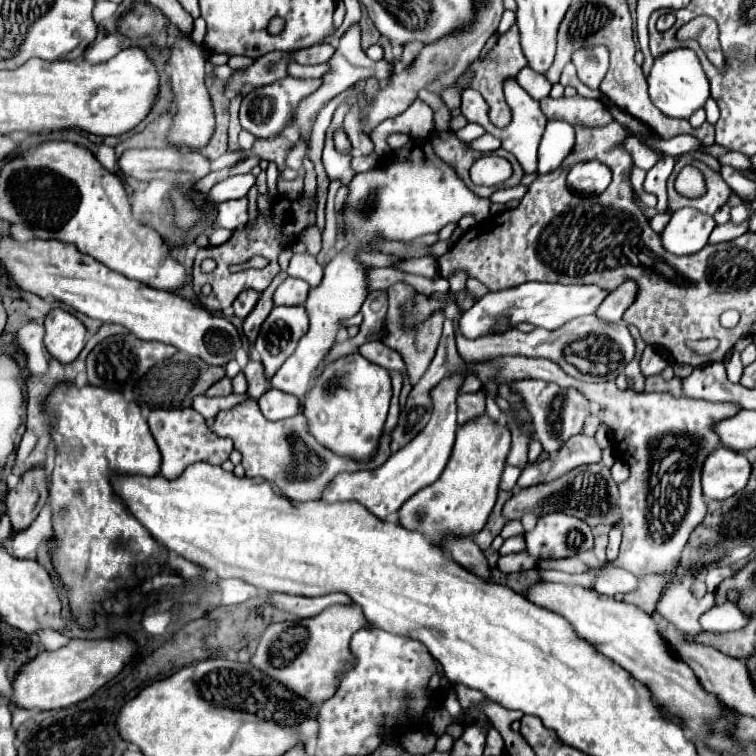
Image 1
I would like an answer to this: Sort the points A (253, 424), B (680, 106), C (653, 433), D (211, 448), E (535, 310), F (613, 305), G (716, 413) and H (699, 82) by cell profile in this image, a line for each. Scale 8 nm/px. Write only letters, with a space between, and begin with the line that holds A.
A
B H
C G
D
E
F

